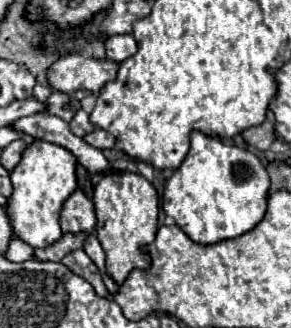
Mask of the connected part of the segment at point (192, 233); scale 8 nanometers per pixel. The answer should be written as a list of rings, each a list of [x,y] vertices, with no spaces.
[[[192,132],[190,150],[182,166],[174,170],[174,174],[166,182],[164,196],[162,196],[162,208],[170,218],[174,218],[176,226],[180,226],[190,240],[206,246],[206,244],[216,244],[228,238],[238,238],[250,232],[264,218],[268,188],[270,188],[268,172],[264,170],[264,166],[252,152],[242,150],[234,144],[226,144],[220,138],[212,138],[202,132]]]

